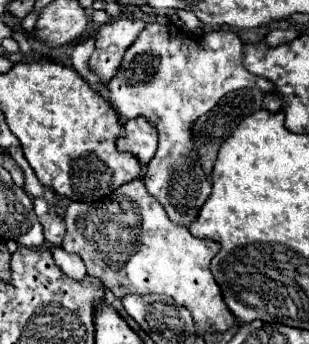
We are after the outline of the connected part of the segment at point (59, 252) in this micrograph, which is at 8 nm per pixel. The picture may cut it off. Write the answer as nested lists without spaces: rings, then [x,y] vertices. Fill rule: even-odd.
[[[54,248],[54,260],[56,260],[56,264],[60,264],[64,268],[64,272],[70,278],[82,280],[86,276],[86,266],[84,266],[84,262],[82,262],[80,256],[68,254],[64,248]]]

